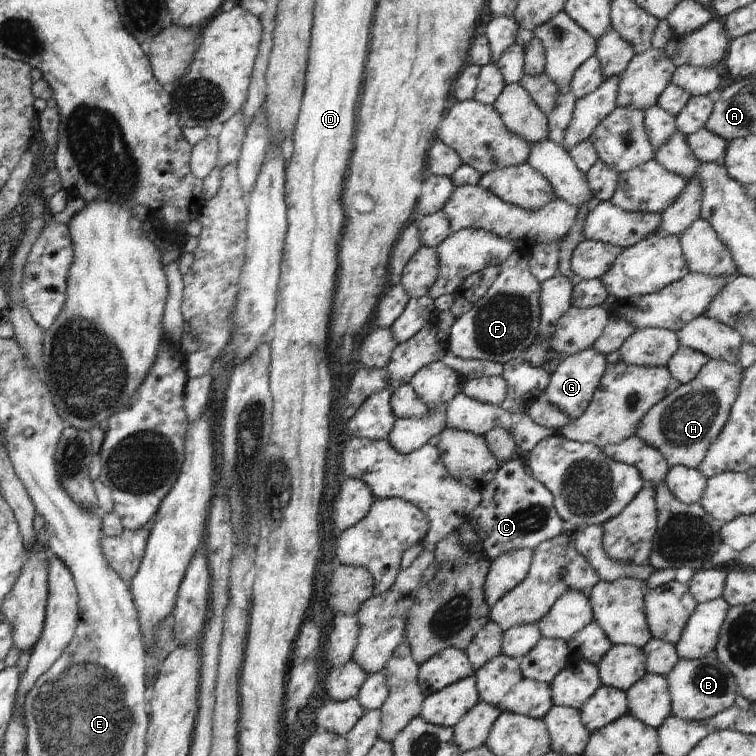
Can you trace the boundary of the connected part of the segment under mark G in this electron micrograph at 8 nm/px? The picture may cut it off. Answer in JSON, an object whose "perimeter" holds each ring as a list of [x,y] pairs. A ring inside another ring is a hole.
{"perimeter":[[[592,347],[578,354],[567,355],[560,360],[555,372],[550,375],[550,382],[546,387],[543,398],[546,402],[550,402],[552,406],[556,406],[560,412],[564,411],[568,418],[572,418],[572,420],[581,418],[583,411],[590,404],[600,380],[602,380],[602,375],[606,372],[607,364],[606,355],[596,352]]]}

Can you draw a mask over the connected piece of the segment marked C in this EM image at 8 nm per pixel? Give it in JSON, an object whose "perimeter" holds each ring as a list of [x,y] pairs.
{"perimeter":[[[516,457],[502,463],[492,482],[485,484],[479,493],[482,500],[470,512],[468,522],[480,538],[482,555],[489,559],[520,548],[536,550],[538,544],[569,529],[554,508],[550,490],[529,475]]]}

